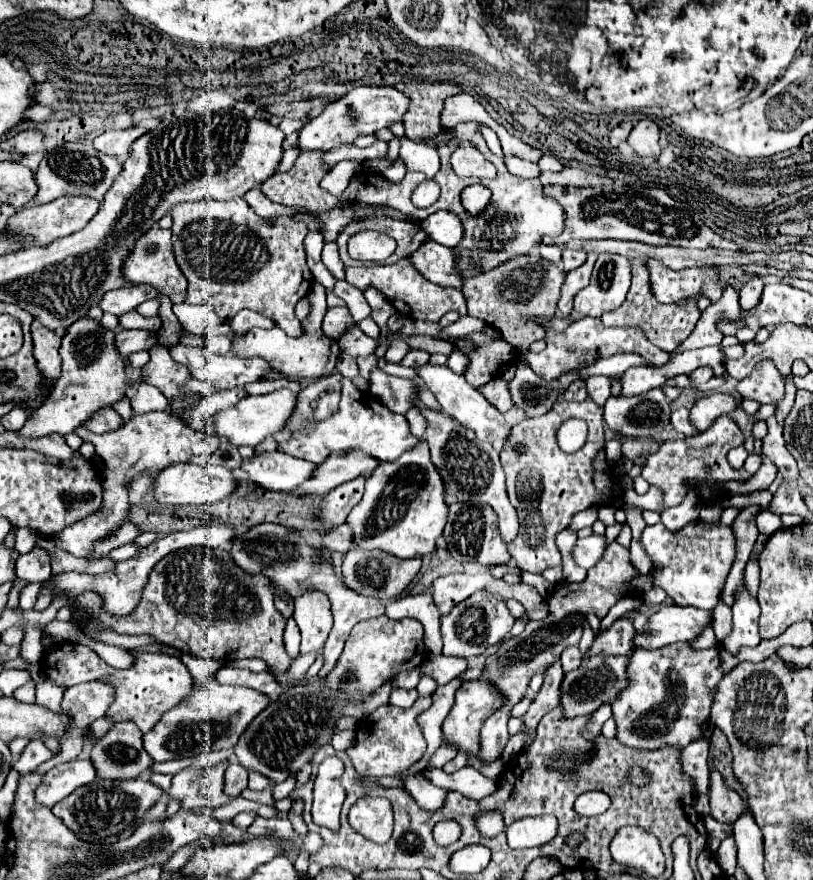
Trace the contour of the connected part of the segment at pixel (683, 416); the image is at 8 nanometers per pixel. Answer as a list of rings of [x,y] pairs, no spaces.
[[[680,407],[680,409],[676,409],[676,411],[672,413],[672,425],[674,425],[674,429],[676,429],[678,433],[682,433],[682,435],[686,437],[698,433],[697,429],[693,425],[690,425],[690,421],[688,421],[688,409],[684,409],[684,407]]]

